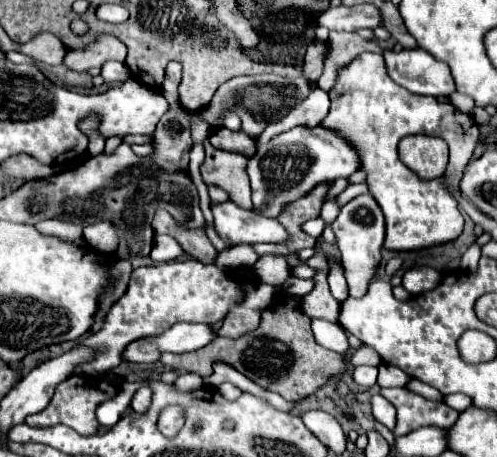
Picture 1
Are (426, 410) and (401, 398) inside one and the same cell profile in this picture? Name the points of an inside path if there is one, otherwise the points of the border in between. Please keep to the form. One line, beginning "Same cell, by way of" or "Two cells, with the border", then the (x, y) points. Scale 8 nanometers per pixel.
Same cell, by way of (414, 400)

